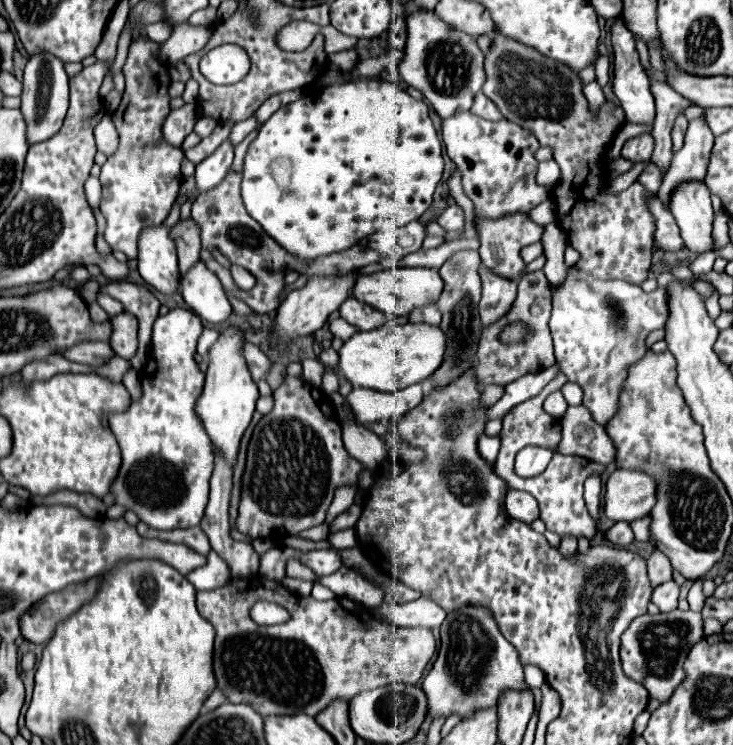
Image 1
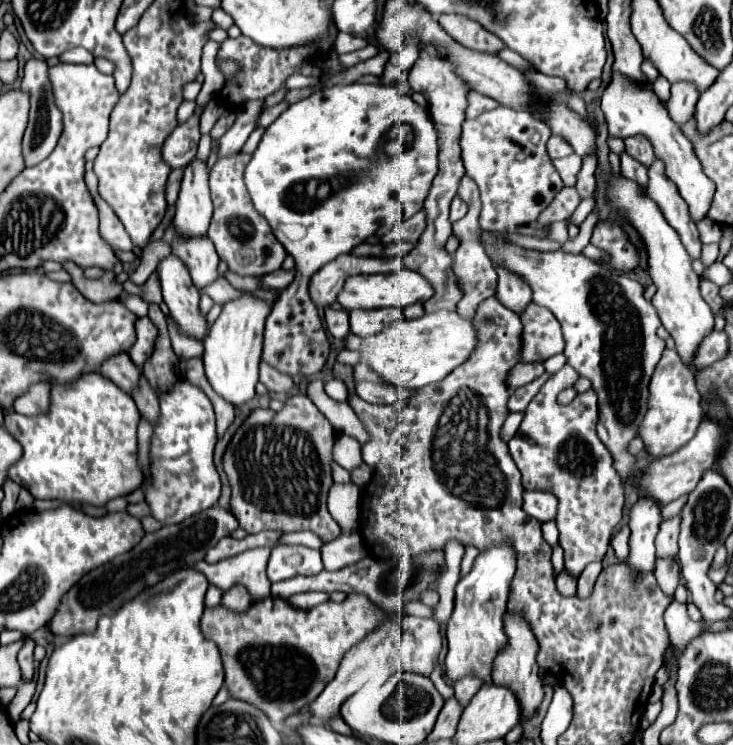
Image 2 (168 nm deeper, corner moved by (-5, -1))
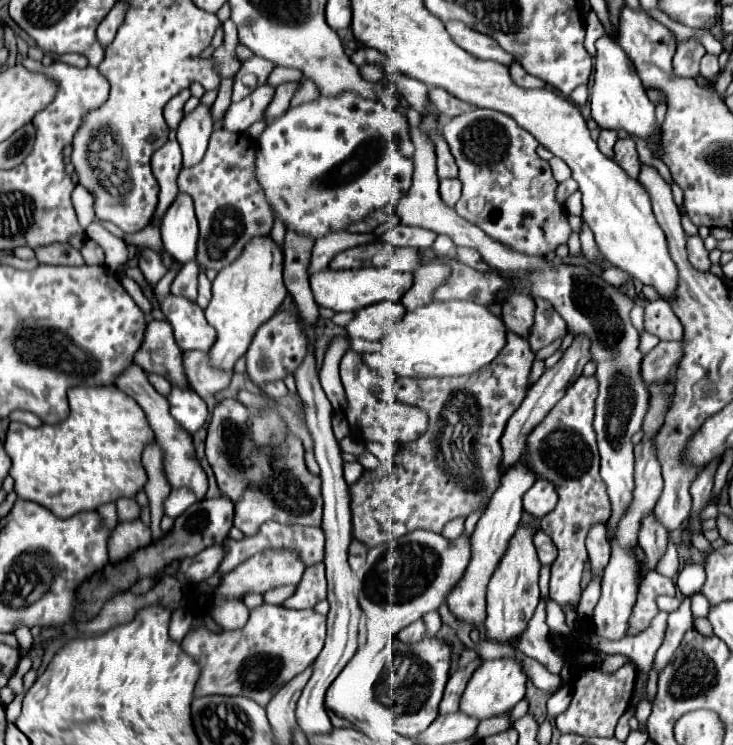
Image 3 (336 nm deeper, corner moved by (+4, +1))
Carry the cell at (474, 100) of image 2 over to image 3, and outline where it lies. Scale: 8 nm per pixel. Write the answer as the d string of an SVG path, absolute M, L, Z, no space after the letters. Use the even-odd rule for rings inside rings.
M435 88L429 92L429 98L433 100L433 104L439 108L439 112L447 118L455 118L467 110L471 110L471 106L455 96L451 96L449 92L445 92L443 88Z

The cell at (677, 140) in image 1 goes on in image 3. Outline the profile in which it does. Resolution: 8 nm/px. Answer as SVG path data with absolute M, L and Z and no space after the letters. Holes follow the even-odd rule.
M693 40L679 42L677 52L673 56L673 72L679 78L697 78L699 76L699 60L703 58L705 48Z

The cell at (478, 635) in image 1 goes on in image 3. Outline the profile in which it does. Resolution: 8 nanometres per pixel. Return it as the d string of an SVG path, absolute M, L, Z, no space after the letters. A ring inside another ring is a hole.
M527 466L509 468L505 472L503 480L501 480L501 486L493 494L491 504L487 506L487 510L483 512L483 516L479 518L479 522L475 526L475 532L471 536L471 560L469 560L469 564L465 568L465 574L459 580L459 584L455 584L455 588L451 588L451 592L447 594L449 610L455 614L455 618L459 622L469 624L471 628L479 628L485 622L487 584L489 584L495 568L499 566L499 560L503 558L503 552L507 552L507 544L511 542L511 536L519 528L519 520L521 520L521 514L523 514L521 498L533 486L535 480L537 480L535 474Z

